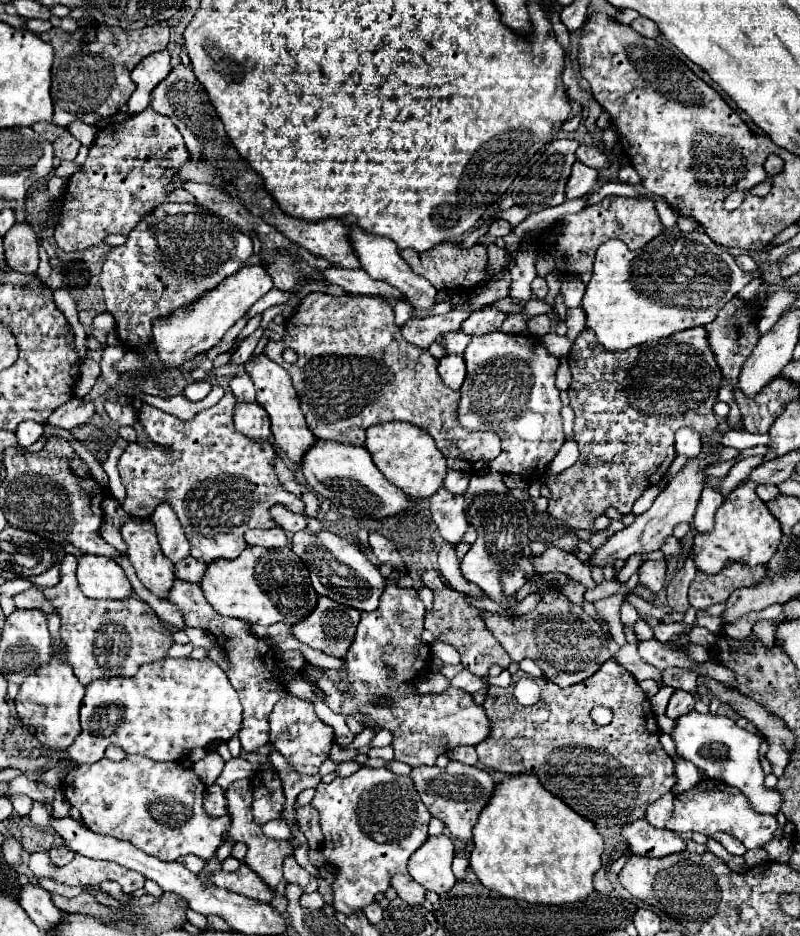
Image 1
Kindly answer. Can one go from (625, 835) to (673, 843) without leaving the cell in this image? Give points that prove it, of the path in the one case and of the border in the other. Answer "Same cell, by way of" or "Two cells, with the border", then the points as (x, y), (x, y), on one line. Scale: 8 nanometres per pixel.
Same cell, by way of (657, 841)

